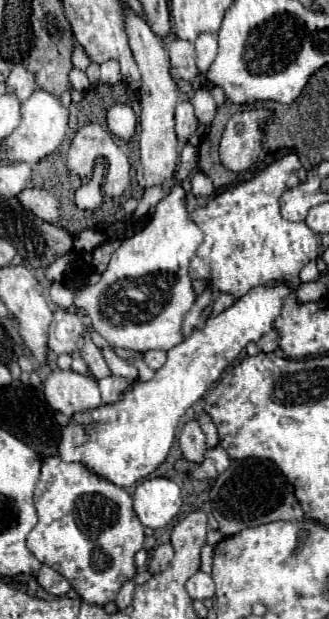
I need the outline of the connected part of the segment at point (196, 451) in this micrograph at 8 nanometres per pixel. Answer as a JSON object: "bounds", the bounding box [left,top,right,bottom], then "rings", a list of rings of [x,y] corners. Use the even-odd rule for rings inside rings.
{"bounds":[179,421,205,463],"rings":[[[189,421],[183,431],[181,431],[181,437],[179,437],[179,443],[181,443],[181,451],[183,451],[183,457],[191,463],[201,463],[203,457],[205,457],[205,435],[199,427],[197,421]]]}

